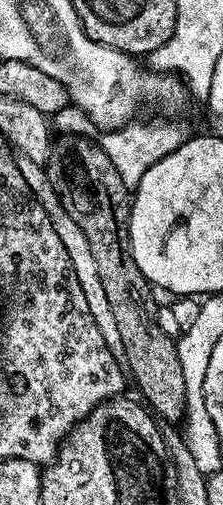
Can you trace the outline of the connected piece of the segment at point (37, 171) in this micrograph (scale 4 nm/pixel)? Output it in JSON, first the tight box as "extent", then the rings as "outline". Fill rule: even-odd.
{"extent":[18,156,124,355],"outline":[[[24,156],[18,157],[19,172],[23,180],[31,188],[31,192],[43,205],[44,211],[51,218],[55,232],[59,232],[59,240],[63,240],[63,248],[67,248],[67,256],[71,260],[71,268],[75,268],[75,276],[79,280],[79,288],[83,288],[83,296],[87,296],[87,308],[91,316],[95,316],[95,324],[99,324],[99,332],[103,332],[103,340],[107,340],[107,346],[115,355],[124,355],[123,340],[119,336],[119,324],[115,324],[115,316],[111,312],[111,304],[107,304],[107,292],[103,292],[103,280],[99,280],[99,267],[95,265],[95,256],[91,253],[91,244],[87,244],[87,236],[83,236],[83,228],[79,228],[78,222],[62,202],[62,198],[51,183],[49,171],[42,163]]]}

